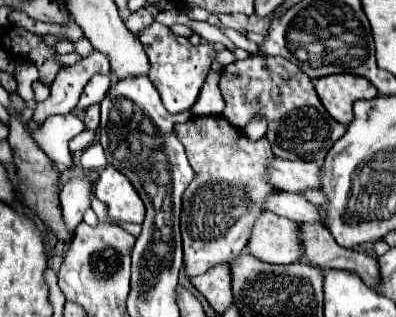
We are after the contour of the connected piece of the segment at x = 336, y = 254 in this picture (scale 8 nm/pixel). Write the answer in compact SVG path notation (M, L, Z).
M300 224L300 234L302 234L304 256L308 258L310 264L322 270L338 268L338 270L356 272L368 286L372 286L378 280L380 270L376 258L358 250L348 250L338 246L326 226Z

